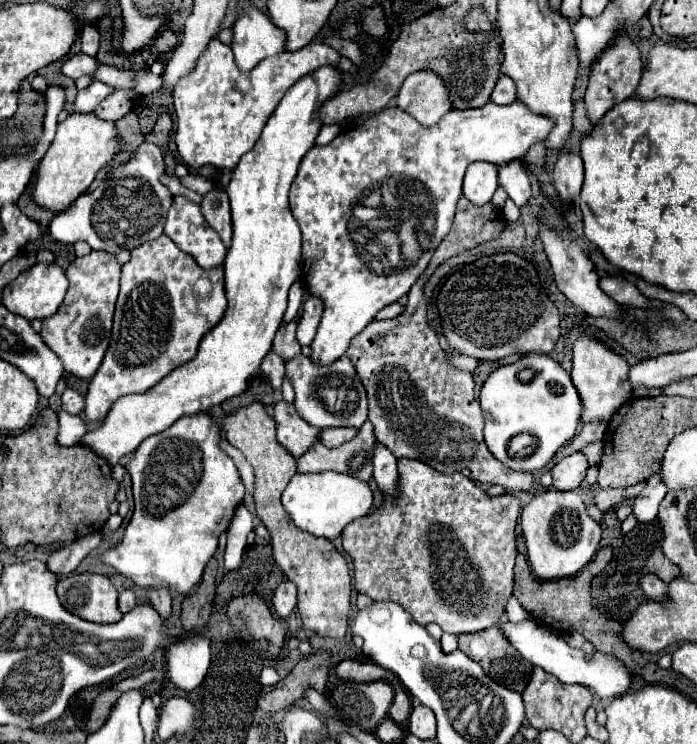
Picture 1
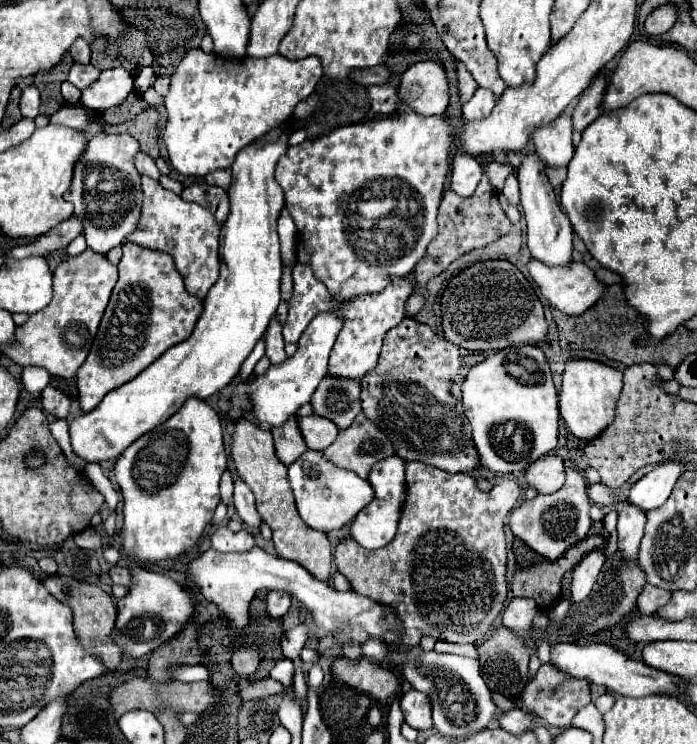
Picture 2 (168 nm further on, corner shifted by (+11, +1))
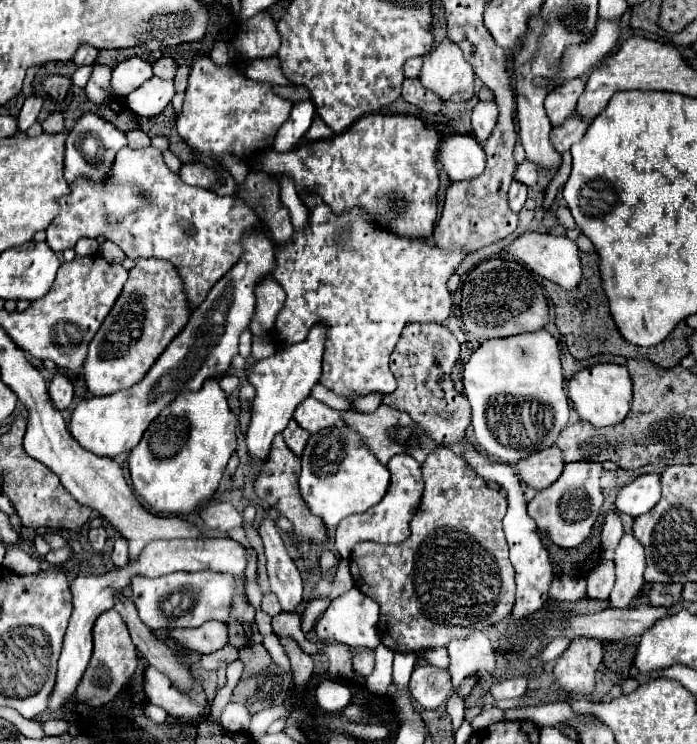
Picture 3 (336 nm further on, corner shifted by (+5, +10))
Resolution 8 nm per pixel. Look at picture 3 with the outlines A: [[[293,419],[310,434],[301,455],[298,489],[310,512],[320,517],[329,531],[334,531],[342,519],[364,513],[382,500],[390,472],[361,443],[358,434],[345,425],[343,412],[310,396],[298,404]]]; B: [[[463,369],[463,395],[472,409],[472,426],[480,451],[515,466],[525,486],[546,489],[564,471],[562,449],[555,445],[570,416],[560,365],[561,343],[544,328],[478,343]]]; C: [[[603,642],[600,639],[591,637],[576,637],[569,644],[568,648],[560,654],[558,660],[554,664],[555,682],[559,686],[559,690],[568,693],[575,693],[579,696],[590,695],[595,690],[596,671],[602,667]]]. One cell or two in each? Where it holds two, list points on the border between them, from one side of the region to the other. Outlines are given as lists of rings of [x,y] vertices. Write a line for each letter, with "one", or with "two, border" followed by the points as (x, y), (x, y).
A: two, border (342, 418), (334, 424), (310, 434)
B: two, border (554, 445), (552, 444), (542, 450), (532, 452), (521, 458), (515, 465)
C: one

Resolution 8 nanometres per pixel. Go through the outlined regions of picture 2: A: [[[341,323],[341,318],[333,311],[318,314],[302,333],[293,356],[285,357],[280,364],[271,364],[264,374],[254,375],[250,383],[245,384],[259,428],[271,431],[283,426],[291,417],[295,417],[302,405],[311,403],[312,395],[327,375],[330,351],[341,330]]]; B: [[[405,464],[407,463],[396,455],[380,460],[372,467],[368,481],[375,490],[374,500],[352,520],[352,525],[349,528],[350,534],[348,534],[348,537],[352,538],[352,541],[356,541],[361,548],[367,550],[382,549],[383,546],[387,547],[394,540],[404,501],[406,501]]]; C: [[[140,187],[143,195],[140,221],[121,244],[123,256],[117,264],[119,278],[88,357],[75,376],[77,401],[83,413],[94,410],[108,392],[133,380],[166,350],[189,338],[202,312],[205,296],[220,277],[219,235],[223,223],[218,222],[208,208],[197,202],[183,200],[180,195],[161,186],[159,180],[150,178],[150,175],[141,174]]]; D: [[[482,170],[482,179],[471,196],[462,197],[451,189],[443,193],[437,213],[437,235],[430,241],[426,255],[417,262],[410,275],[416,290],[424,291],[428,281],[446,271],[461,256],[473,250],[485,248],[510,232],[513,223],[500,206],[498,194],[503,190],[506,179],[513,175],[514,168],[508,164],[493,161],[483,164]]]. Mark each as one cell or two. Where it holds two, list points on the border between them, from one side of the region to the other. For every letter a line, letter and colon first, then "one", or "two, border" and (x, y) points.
A: one
B: one
C: two, border (123, 243), (133, 242), (167, 253), (181, 275), (184, 287), (202, 300)
D: two, border (487, 164), (486, 174), (489, 183), (498, 193)

